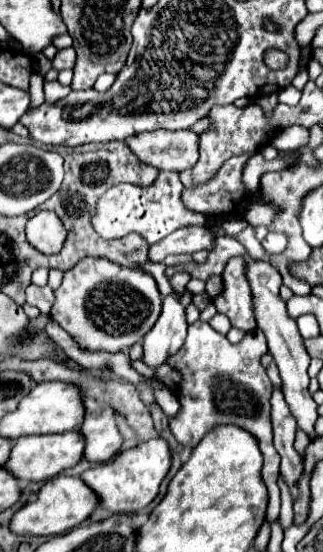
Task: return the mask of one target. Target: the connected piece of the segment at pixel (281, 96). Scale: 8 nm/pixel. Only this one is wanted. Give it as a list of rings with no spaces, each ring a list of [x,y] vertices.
[[[288,86],[284,90],[280,90],[278,93],[278,101],[280,103],[285,103],[287,105],[295,105],[299,102],[301,98],[301,91],[297,90],[293,86]]]

